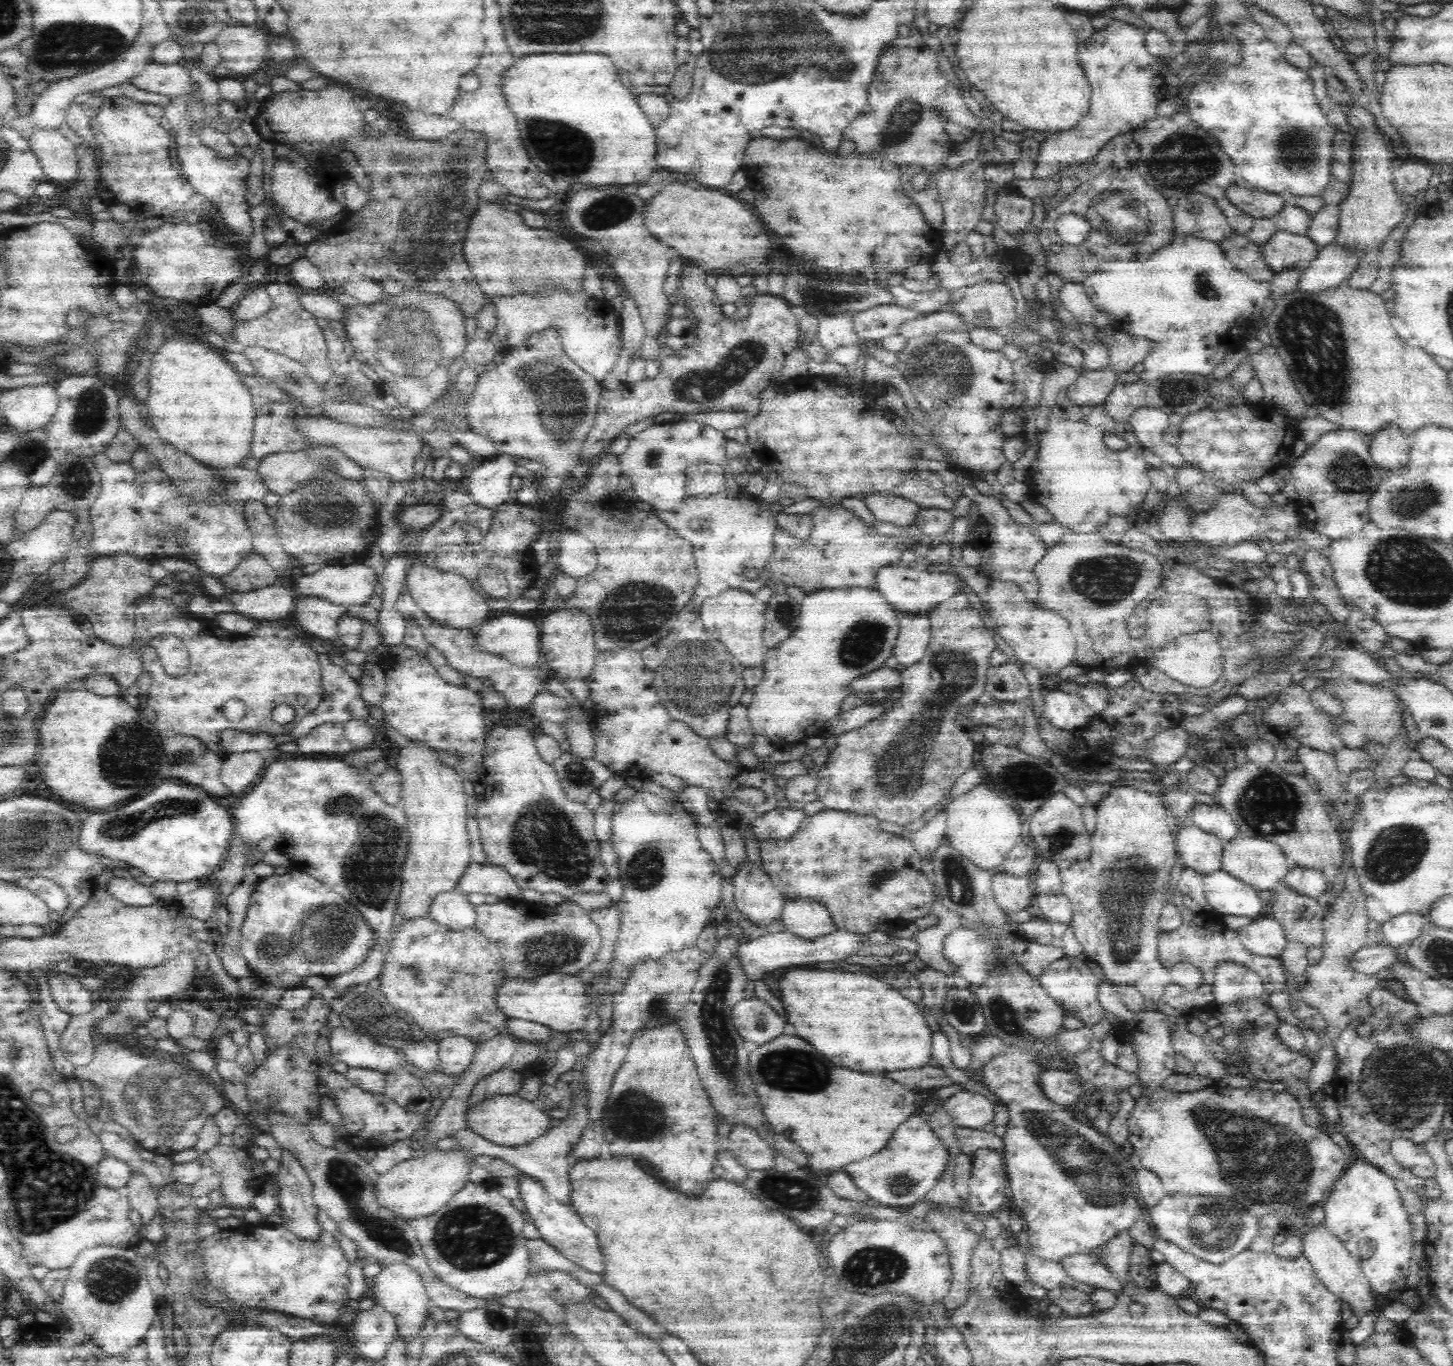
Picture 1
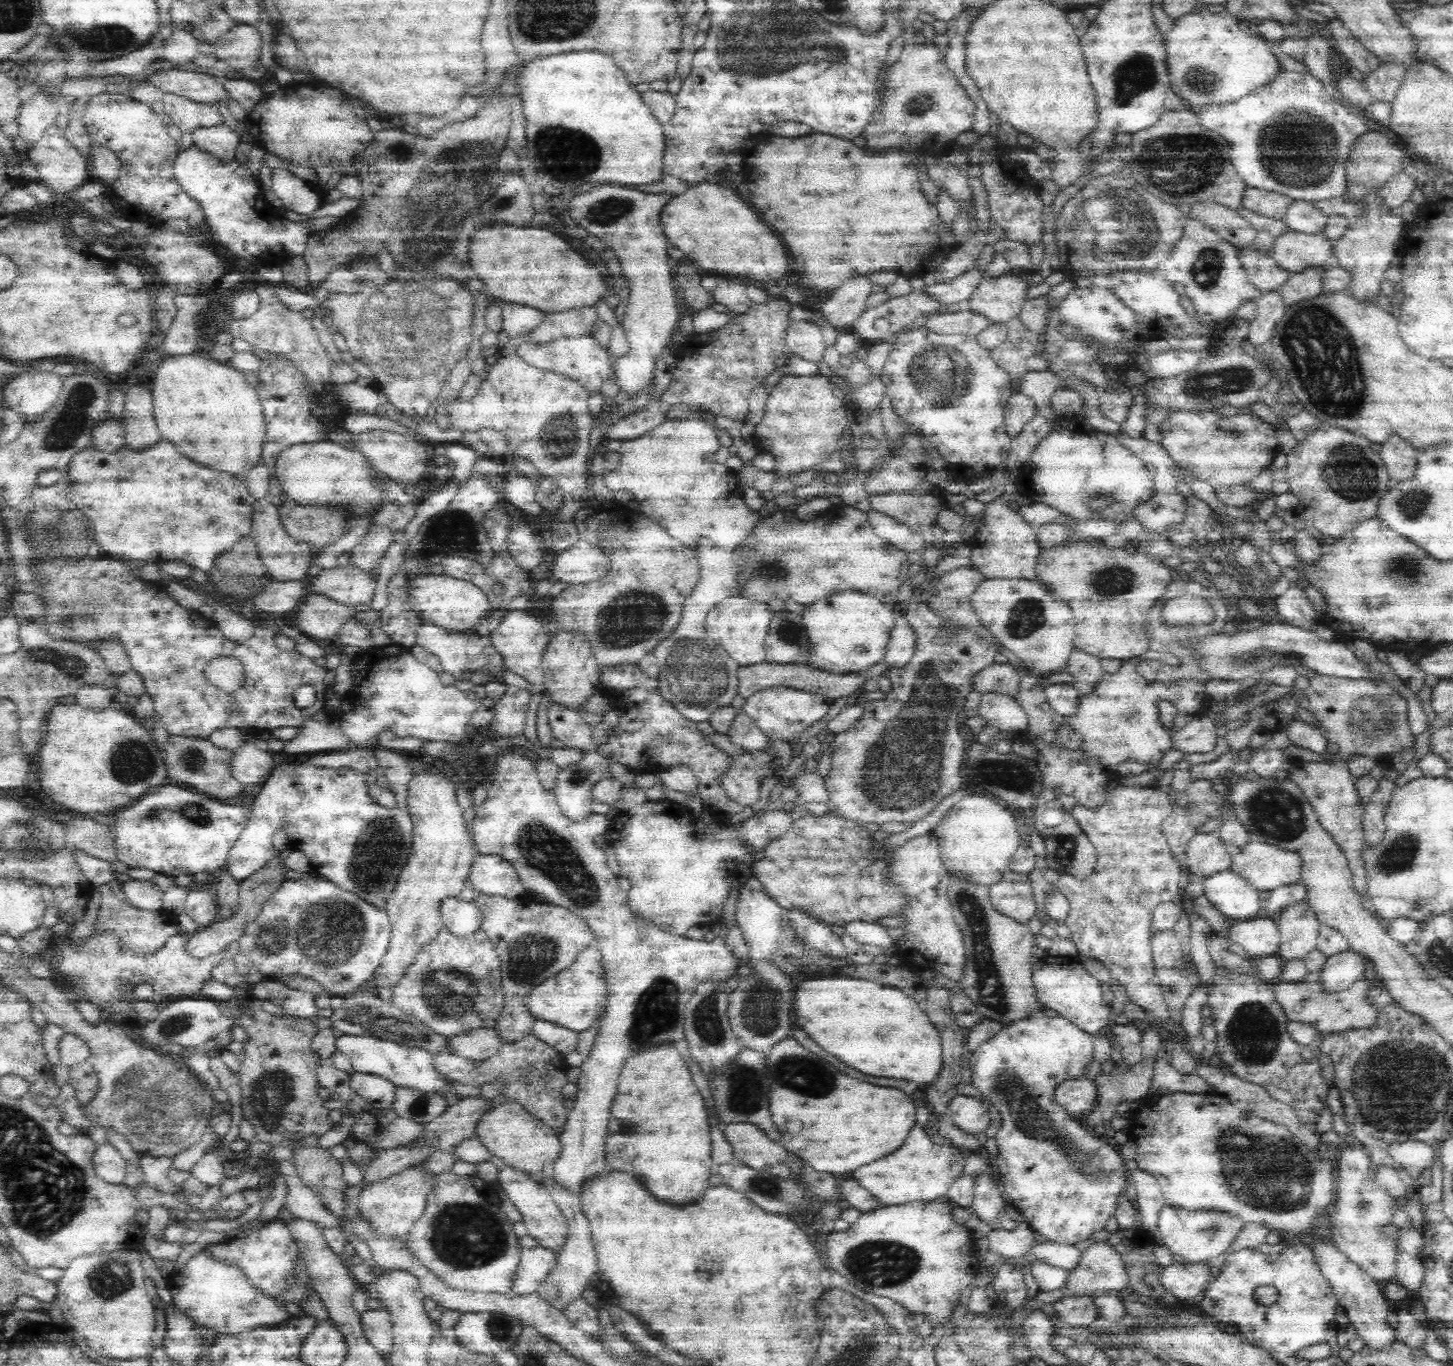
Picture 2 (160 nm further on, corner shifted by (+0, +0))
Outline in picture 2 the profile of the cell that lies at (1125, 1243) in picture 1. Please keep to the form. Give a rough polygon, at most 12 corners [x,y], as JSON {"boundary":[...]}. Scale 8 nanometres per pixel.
{"boundary":[[1107,1241],[1082,1252],[1068,1284],[1039,1291],[1039,1304],[1097,1290],[1127,1291],[1122,1254]]}

